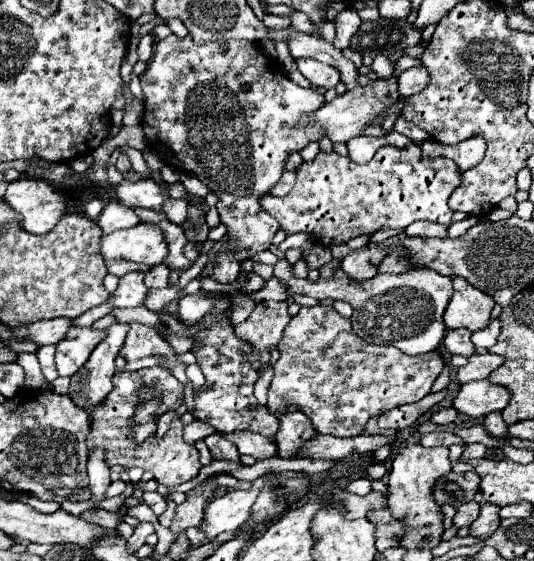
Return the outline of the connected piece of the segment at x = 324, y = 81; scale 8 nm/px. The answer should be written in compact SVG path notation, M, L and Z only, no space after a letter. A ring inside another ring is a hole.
M297 59L299 71L311 81L315 87L325 87L325 89L335 89L339 83L339 73L317 59Z

